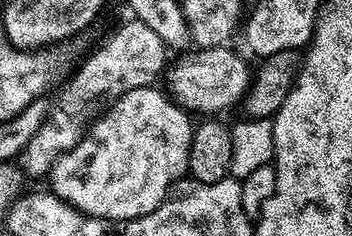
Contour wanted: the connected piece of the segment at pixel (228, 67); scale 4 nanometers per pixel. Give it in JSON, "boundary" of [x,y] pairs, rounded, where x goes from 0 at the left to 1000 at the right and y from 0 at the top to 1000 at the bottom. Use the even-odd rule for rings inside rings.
{"boundary":[[[645,191],[545,203],[514,225],[500,267],[472,297],[472,394],[500,445],[557,492],[614,492],[622,466],[673,445],[705,381],[710,280],[702,280]],[[545,212],[545,216],[543,216]],[[537,225],[537,229],[534,229]],[[557,479],[557,483],[554,483]]]}

